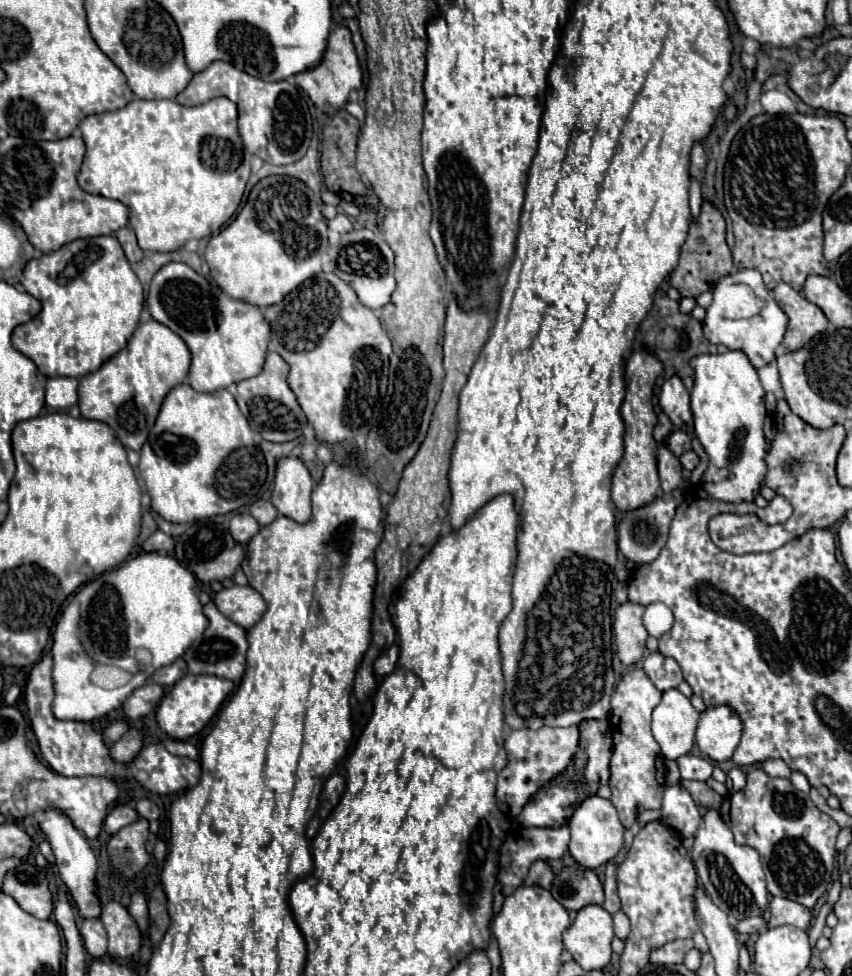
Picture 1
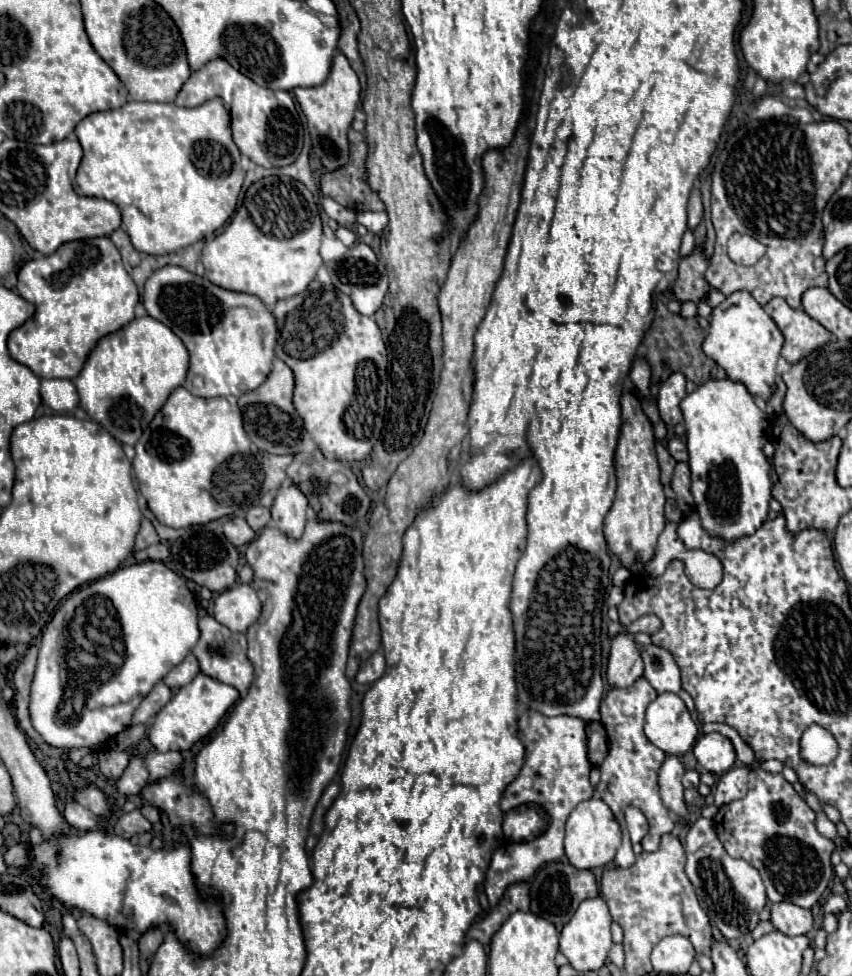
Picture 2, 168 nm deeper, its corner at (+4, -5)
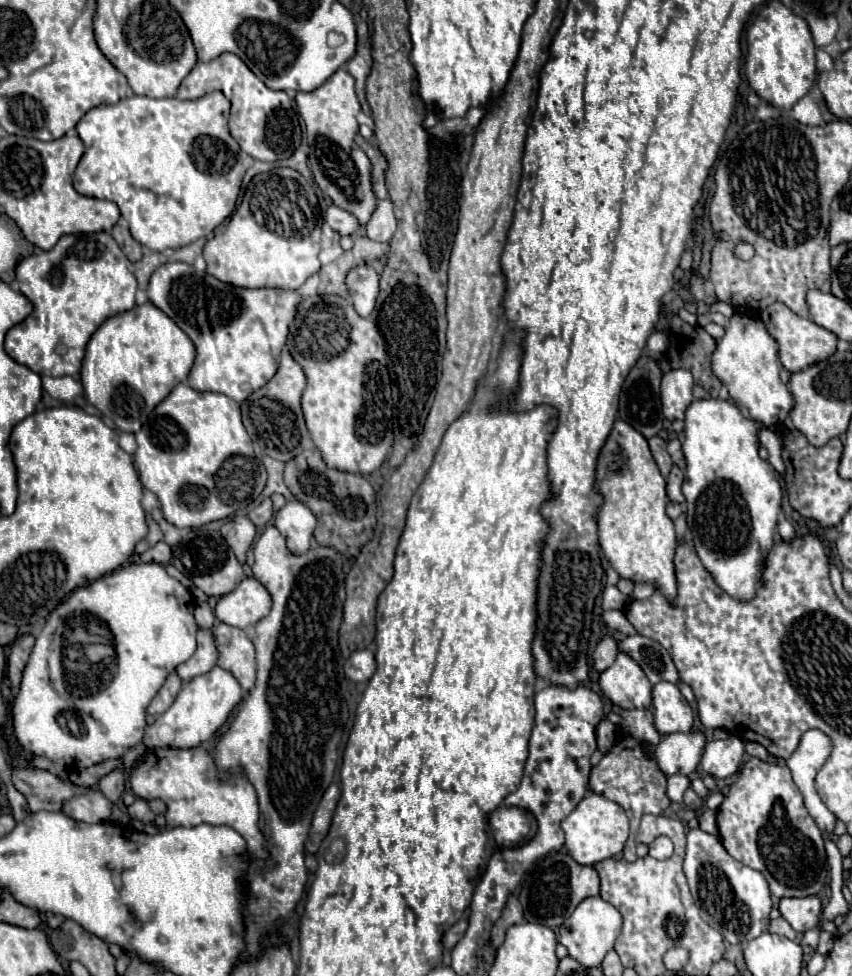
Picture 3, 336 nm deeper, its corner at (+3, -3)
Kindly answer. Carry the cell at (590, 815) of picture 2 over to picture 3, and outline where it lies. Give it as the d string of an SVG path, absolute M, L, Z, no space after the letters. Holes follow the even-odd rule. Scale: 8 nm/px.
M588 794L570 816L562 820L566 832L566 850L578 864L596 864L600 860L618 856L628 840L628 816L624 808L600 794Z

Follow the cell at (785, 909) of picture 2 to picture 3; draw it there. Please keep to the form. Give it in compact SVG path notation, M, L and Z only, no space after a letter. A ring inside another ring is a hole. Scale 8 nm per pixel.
M806 896L806 898L782 898L780 900L780 912L782 918L788 920L788 924L796 932L812 930L818 924L818 918L822 914L822 902L818 896Z

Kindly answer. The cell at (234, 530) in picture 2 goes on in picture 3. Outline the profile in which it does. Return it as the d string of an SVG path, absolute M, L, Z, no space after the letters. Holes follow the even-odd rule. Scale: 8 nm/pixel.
M234 516L222 524L220 534L230 544L230 548L234 548L238 562L246 564L246 552L256 536L256 526L246 516Z

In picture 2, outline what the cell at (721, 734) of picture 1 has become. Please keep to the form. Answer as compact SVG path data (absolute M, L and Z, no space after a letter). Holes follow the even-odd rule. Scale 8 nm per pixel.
M719 732L703 734L701 738L697 738L697 742L693 746L693 752L695 752L697 762L713 774L727 772L735 764L733 744L731 744L729 738L721 736Z

